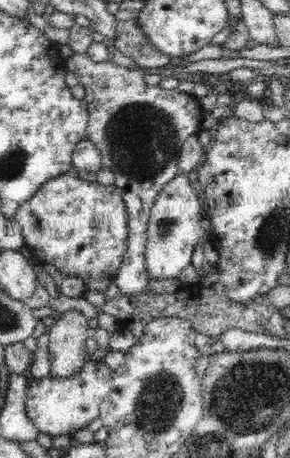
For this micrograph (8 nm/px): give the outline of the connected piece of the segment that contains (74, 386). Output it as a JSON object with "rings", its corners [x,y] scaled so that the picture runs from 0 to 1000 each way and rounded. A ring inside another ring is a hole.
{"rings":[[[307,786],[269,817],[241,825],[162,823],[124,828],[100,838],[90,869],[90,902],[103,921],[179,956],[203,948],[255,945],[300,932],[341,910],[348,880],[390,852],[386,808],[359,790]]]}

